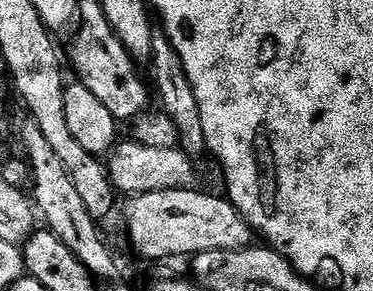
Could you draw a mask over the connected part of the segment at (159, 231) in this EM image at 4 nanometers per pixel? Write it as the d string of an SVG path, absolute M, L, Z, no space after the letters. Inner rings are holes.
M198 187L189 189L169 189L151 193L135 193L126 205L126 225L130 228L130 245L142 257L150 261L162 261L165 257L193 258L196 253L217 249L245 249L251 244L252 230L240 215L240 211L225 196L213 197L201 193Z

